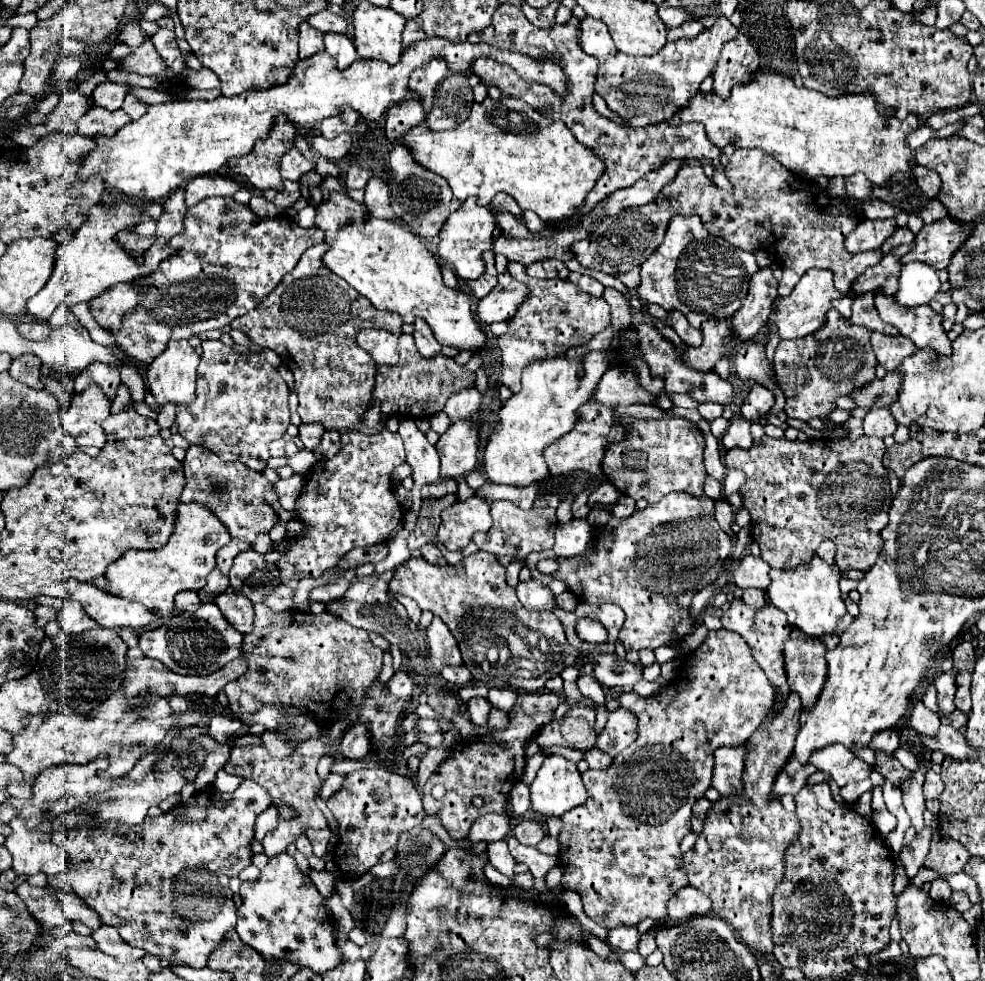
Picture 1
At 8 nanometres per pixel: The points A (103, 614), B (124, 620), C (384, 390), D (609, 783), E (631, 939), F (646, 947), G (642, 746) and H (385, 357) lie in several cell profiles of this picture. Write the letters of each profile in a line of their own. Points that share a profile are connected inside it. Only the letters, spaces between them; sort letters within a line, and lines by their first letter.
A B
C
D G
E
F
H

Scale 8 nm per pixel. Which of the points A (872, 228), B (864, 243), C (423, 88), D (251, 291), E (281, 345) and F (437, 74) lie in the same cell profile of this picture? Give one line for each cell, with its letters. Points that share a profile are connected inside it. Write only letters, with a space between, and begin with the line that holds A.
A B
C F
D
E

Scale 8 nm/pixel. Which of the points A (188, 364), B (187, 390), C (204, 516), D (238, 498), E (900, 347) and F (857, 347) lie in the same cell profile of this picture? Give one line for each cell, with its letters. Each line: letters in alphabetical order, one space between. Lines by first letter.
A B
C
D
E
F

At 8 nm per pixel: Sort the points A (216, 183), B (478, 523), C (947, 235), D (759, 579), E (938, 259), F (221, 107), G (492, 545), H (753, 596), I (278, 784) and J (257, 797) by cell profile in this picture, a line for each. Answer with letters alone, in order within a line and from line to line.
A
B
C E
D
F
G
H
I
J

